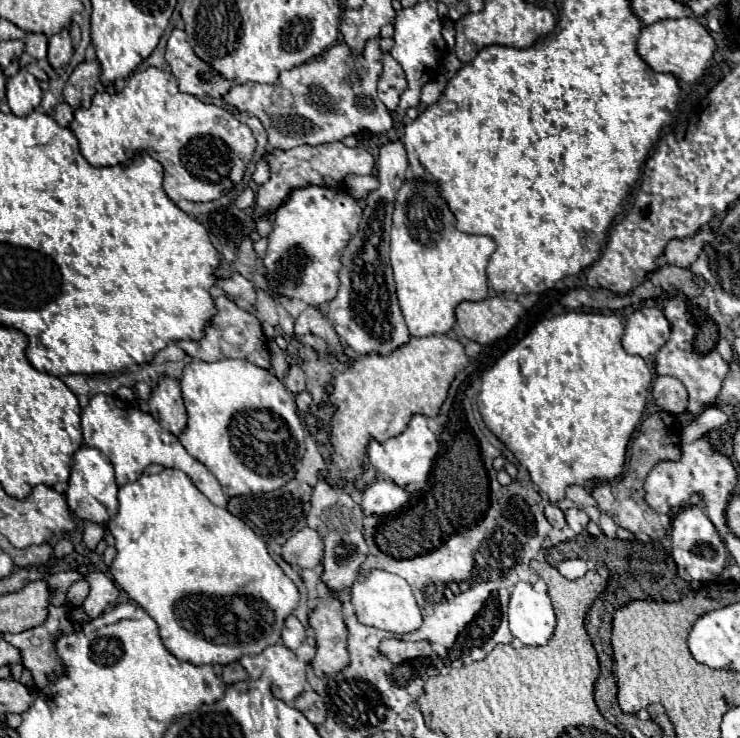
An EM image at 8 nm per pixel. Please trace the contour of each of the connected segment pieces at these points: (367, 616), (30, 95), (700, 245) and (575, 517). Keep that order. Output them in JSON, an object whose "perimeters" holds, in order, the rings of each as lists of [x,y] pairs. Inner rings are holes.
{"perimeters":[[[[369,570],[359,574],[355,584],[351,586],[351,604],[355,608],[357,620],[365,626],[373,626],[395,634],[413,632],[421,626],[421,612],[409,584],[401,576],[383,570]]],[[[25,68],[7,80],[7,102],[15,116],[27,116],[33,112],[41,102],[41,94],[39,82]]],[[[705,228],[701,232],[697,232],[695,236],[691,238],[685,238],[685,240],[671,240],[663,252],[663,256],[657,260],[659,266],[665,266],[665,264],[677,264],[677,266],[691,266],[701,250],[715,238],[715,230],[711,228]]],[[[569,508],[569,510],[565,512],[565,518],[567,518],[567,524],[569,524],[577,534],[581,534],[581,532],[587,528],[587,524],[589,524],[589,516],[587,516],[583,510],[579,510],[579,508]]]]}

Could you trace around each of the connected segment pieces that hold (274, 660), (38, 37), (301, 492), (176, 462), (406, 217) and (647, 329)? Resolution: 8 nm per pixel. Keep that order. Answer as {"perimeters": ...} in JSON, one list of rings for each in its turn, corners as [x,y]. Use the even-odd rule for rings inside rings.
{"perimeters":[[[[283,644],[267,646],[257,656],[243,656],[239,664],[247,670],[251,678],[259,678],[263,674],[269,676],[273,686],[273,696],[287,704],[295,702],[295,698],[303,692],[307,682],[305,680],[307,664],[301,662],[295,656],[295,652]]],[[[27,34],[25,52],[37,60],[47,58],[47,36],[45,34]]],[[[291,480],[283,488],[277,488],[267,494],[253,494],[253,496],[235,496],[229,500],[227,510],[241,518],[261,540],[267,544],[285,544],[295,532],[307,526],[307,514],[309,514],[309,498],[311,498],[311,486],[305,482]]],[[[95,394],[89,402],[89,406],[81,412],[81,428],[83,428],[83,440],[87,446],[95,446],[105,456],[109,456],[111,464],[115,466],[115,476],[119,484],[135,482],[143,470],[149,464],[161,464],[165,468],[177,468],[185,472],[193,484],[215,504],[225,508],[227,498],[223,490],[219,490],[217,478],[201,464],[197,462],[177,440],[175,434],[165,430],[151,414],[145,414],[137,408],[125,408],[117,396],[109,394]]],[[[415,178],[403,182],[393,212],[391,266],[399,306],[411,336],[447,334],[455,326],[455,308],[461,302],[487,298],[485,266],[493,252],[495,242],[489,236],[471,236],[455,228],[455,218],[435,184]]],[[[657,306],[635,310],[625,324],[623,348],[627,354],[651,358],[669,340],[669,322]]]]}

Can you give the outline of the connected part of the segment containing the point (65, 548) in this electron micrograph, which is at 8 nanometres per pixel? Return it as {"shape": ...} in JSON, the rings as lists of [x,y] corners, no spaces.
{"shape":[[[63,538],[63,540],[57,540],[57,544],[55,544],[55,552],[53,552],[53,558],[55,558],[55,560],[61,560],[61,558],[73,554],[73,552],[75,552],[73,544],[71,544],[69,540]]]}

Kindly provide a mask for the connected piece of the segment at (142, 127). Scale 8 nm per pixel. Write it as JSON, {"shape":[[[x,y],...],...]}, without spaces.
{"shape":[[[147,68],[143,72],[135,72],[123,92],[109,96],[95,94],[91,106],[85,110],[77,110],[75,118],[69,126],[79,140],[79,150],[91,166],[117,166],[137,152],[147,152],[153,160],[157,160],[163,170],[163,190],[177,204],[179,200],[189,202],[211,202],[225,196],[235,184],[241,182],[243,172],[253,158],[255,138],[251,130],[241,124],[229,110],[219,108],[215,104],[203,104],[191,94],[183,94],[177,88],[177,80],[171,72],[163,72],[159,68]]]}

